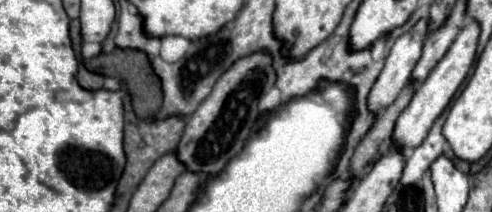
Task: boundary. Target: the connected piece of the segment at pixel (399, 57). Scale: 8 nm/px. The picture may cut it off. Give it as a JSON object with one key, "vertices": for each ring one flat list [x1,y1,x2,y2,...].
{"vertices":[[422,18,410,32,406,32,394,42,384,62,384,68,370,90,370,110,374,110,374,114,388,108,398,98,402,88,410,82,410,72,414,70,422,54,420,40,428,32,426,24,428,20]]}

